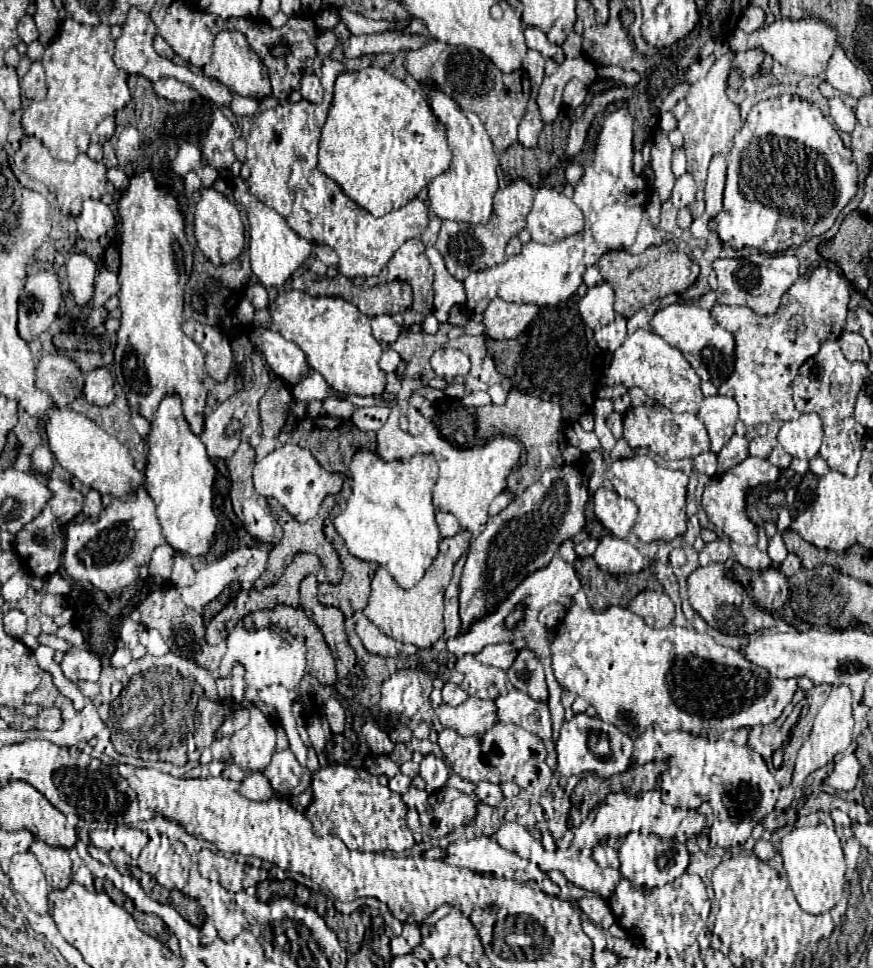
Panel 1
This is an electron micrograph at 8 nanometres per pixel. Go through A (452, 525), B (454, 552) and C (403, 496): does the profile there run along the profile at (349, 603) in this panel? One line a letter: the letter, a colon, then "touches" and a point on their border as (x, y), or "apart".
A: apart
B: touches (370, 591)
C: touches (345, 543)

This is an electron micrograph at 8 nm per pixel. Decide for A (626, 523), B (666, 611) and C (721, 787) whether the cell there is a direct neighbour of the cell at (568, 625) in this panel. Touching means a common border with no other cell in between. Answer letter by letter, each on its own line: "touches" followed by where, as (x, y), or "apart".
A: apart
B: touches (645, 621)
C: touches (671, 731)

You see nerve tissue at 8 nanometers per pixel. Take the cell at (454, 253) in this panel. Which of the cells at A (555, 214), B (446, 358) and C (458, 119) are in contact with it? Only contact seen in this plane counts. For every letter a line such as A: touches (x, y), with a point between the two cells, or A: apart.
A: touches (529, 209)
B: apart
C: touches (480, 222)

